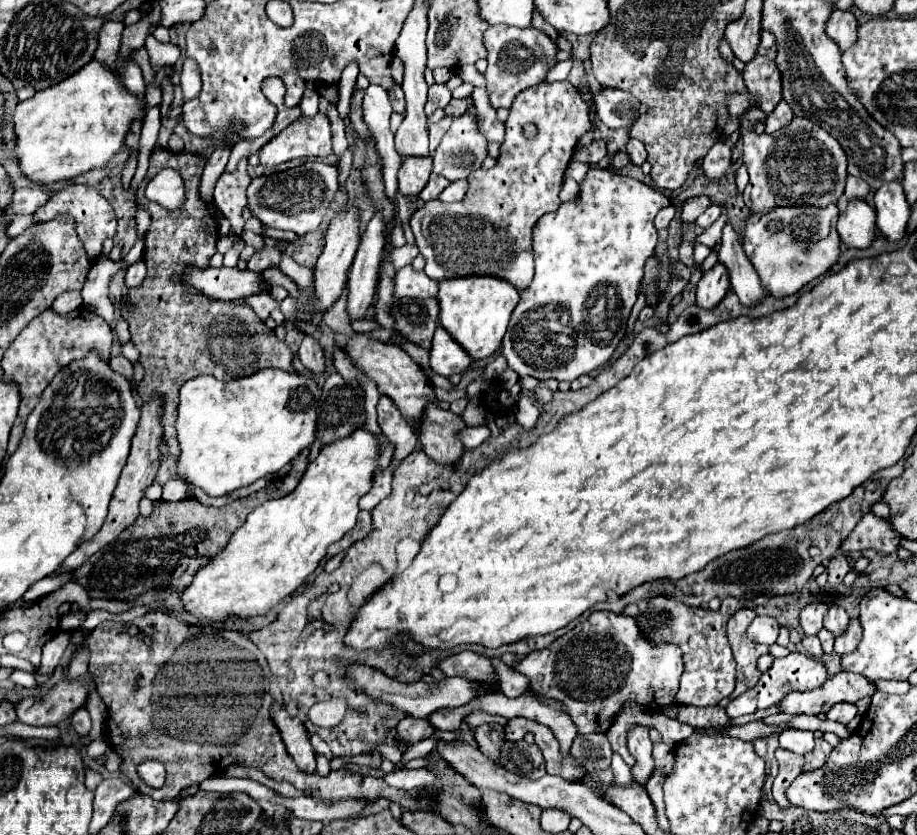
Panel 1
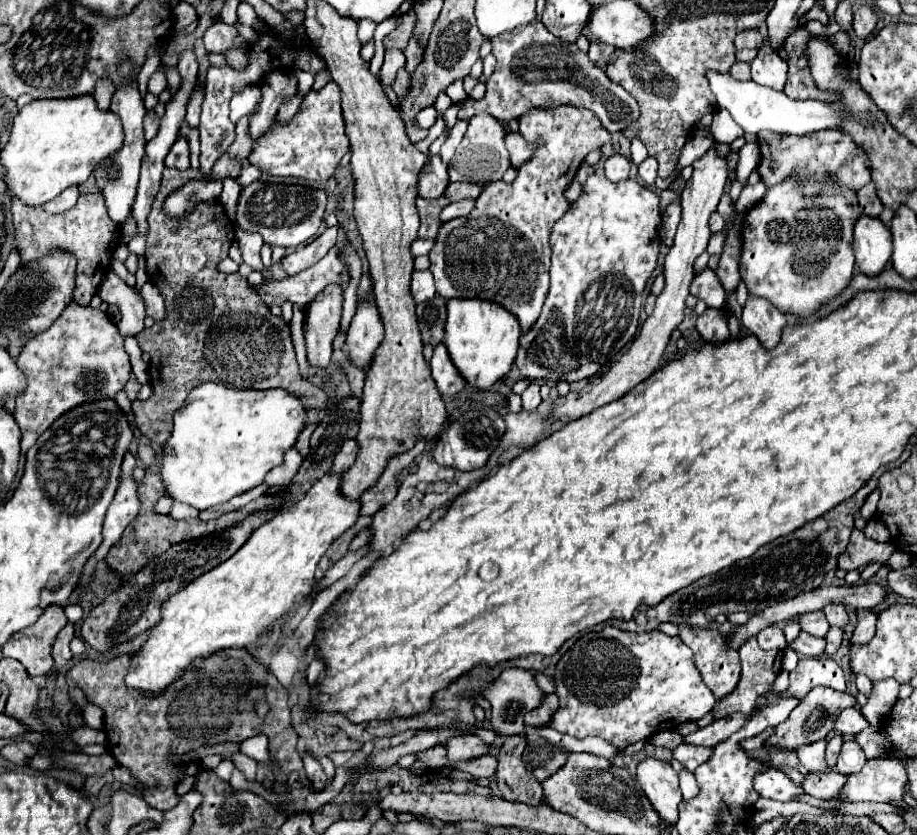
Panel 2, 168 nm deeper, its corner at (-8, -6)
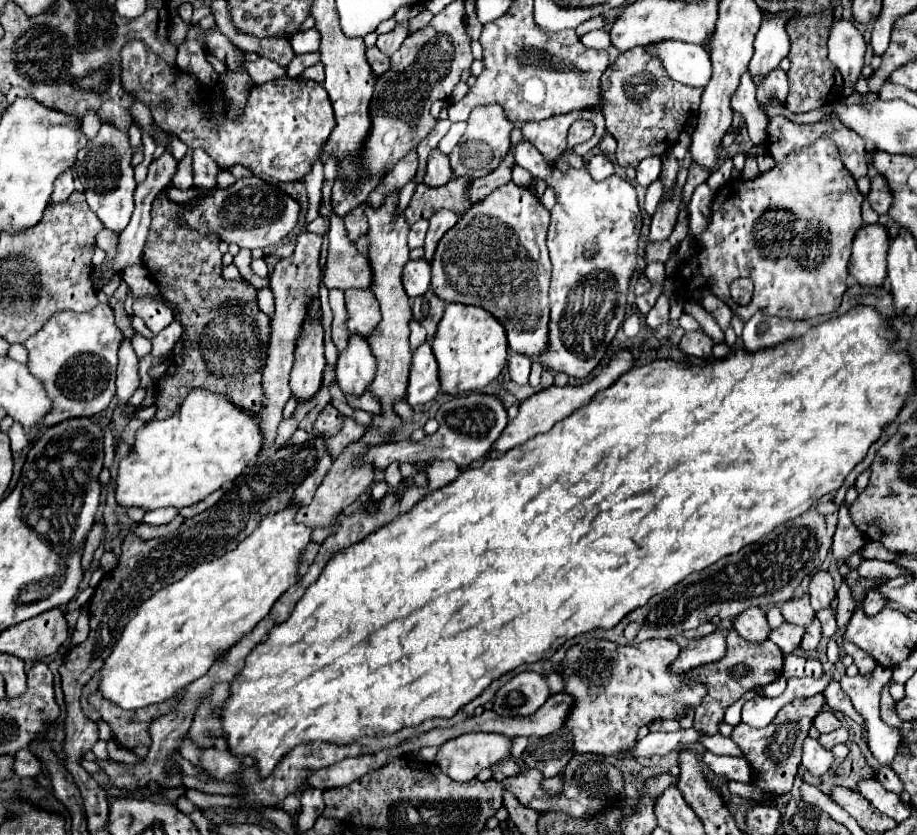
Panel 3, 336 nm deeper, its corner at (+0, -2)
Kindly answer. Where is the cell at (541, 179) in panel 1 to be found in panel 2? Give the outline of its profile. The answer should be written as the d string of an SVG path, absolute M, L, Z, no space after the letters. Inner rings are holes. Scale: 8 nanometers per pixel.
M553 107L553 111L529 111L529 115L523 115L519 119L519 133L529 141L529 143L537 143L537 149L535 149L535 157L525 163L521 169L519 169L519 177L513 181L513 183L503 183L503 181L497 181L497 183L491 183L491 185L485 185L485 191L479 195L479 199L475 201L475 209L467 215L467 217L461 217L461 219L453 219L445 225L441 225L439 229L439 235L437 235L437 243L433 247L433 251L429 253L431 257L431 273L435 277L435 283L437 283L437 293L443 297L443 299L487 299L487 301L493 301L501 307L505 307L509 313L513 313L519 321L519 327L523 333L527 333L533 323L537 321L537 317L541 315L541 307L547 299L547 293L549 293L549 267L551 267L551 245L549 245L549 235L551 235L551 229L555 225L555 221L563 215L565 209L569 209L569 201L563 197L563 191L565 187L573 181L579 165L585 161L587 153L591 151L597 151L601 149L605 143L611 141L611 133L601 125L601 121L597 119L597 115L585 111L585 109L579 109L579 107Z

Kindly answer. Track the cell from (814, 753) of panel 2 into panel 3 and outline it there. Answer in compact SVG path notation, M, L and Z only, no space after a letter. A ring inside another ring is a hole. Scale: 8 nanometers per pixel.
M807 737L803 743L803 765L813 775L823 775L833 763L833 753L823 749L817 739Z

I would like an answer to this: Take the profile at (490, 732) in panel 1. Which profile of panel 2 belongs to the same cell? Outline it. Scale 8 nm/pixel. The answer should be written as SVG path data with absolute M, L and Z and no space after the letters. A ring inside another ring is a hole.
M507 737L499 753L497 767L497 787L507 801L525 803L525 805L541 805L543 789L541 783L529 773L521 761L521 753L525 749L523 737Z

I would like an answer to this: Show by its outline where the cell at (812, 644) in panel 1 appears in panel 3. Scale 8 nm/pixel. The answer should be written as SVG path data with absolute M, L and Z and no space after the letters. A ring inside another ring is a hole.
M783 623L779 629L771 631L769 639L787 655L787 653L795 653L799 649L803 635L805 635L803 627L797 627L797 625L791 625L791 623Z

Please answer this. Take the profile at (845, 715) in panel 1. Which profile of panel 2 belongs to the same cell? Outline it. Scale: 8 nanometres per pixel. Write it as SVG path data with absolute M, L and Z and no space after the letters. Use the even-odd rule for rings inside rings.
M849 707L849 709L845 709L845 711L839 713L833 731L835 731L835 733L843 733L843 735L845 735L845 733L855 735L855 733L861 733L865 727L869 727L869 723L867 723L867 719L861 715L861 711L859 711L857 707Z

